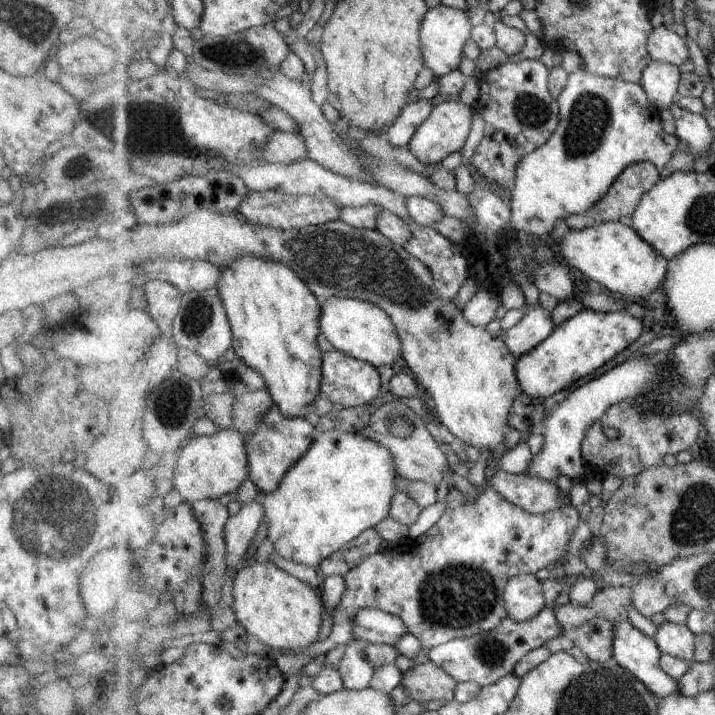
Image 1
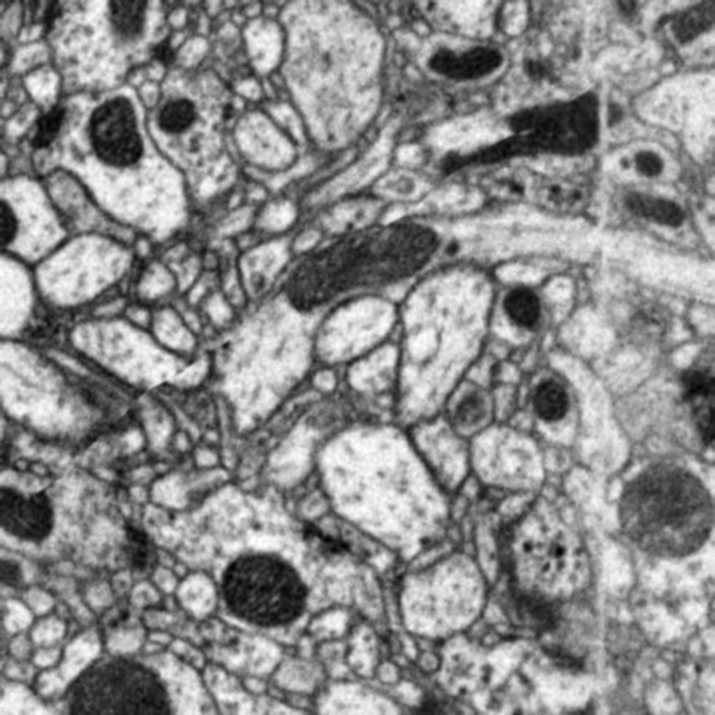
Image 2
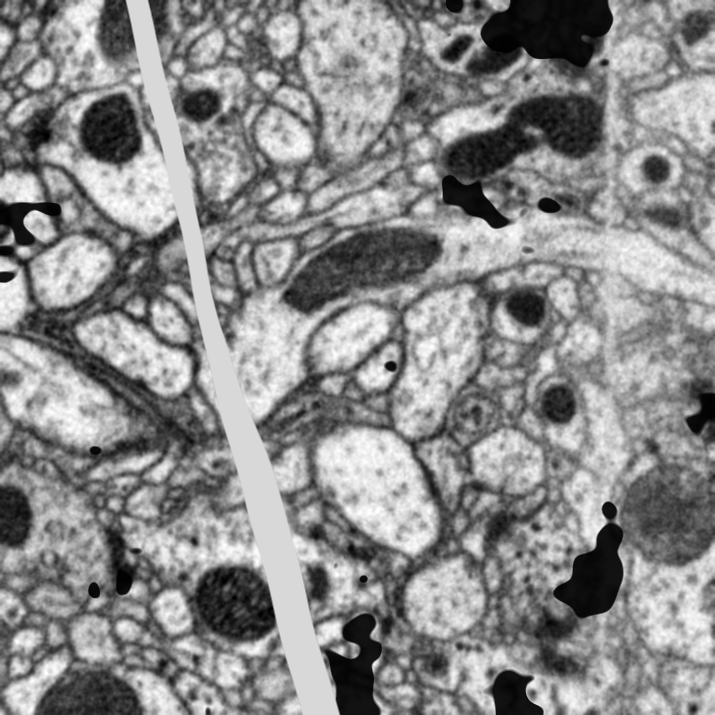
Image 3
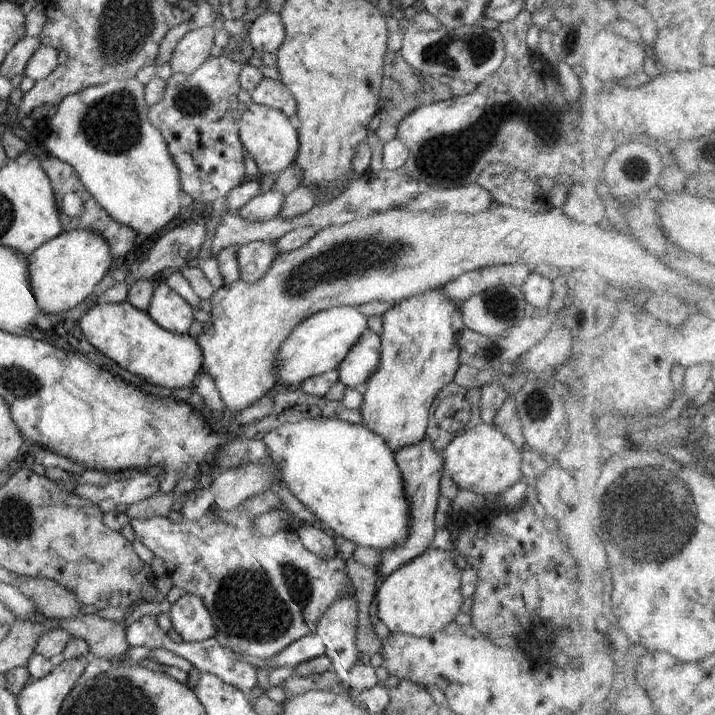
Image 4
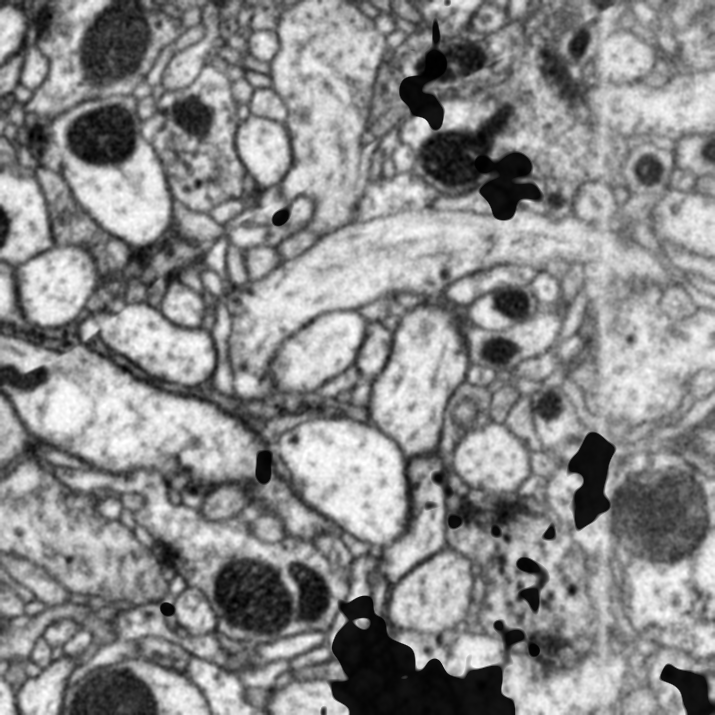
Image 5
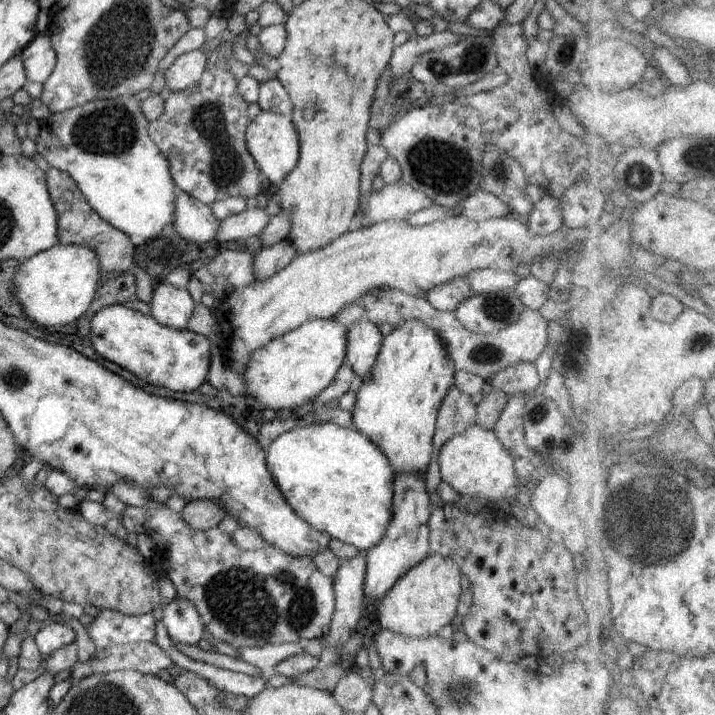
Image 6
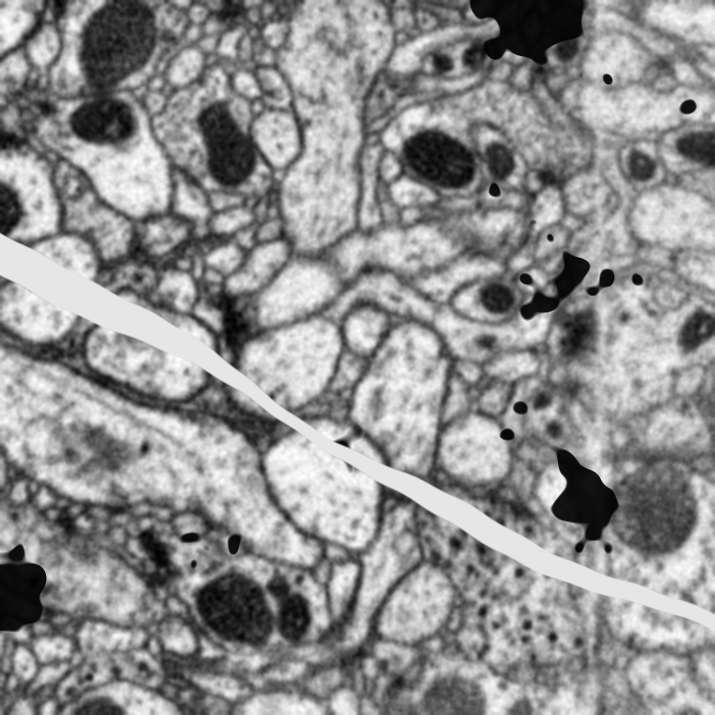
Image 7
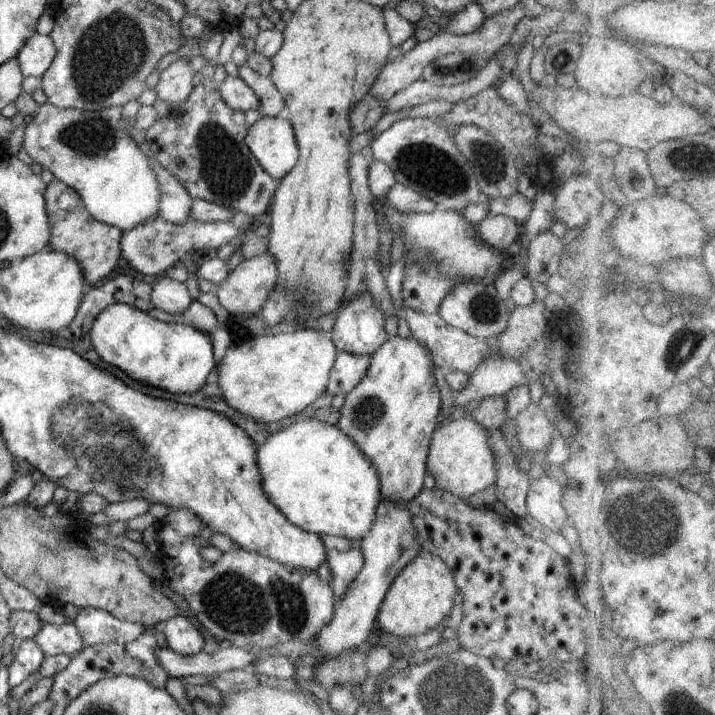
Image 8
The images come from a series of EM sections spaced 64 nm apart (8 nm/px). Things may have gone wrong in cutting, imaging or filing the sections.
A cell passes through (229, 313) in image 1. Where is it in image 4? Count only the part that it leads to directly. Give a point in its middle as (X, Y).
(420, 355)

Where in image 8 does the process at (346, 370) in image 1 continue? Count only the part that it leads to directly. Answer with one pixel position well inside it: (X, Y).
(360, 329)

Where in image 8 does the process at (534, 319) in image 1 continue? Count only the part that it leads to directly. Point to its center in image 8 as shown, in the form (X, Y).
(169, 296)

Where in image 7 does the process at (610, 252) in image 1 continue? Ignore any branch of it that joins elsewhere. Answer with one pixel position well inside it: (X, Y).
(41, 306)

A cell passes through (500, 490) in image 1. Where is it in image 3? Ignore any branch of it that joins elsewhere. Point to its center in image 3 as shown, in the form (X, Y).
(146, 503)

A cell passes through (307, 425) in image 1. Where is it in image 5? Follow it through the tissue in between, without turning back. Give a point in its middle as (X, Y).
(427, 477)

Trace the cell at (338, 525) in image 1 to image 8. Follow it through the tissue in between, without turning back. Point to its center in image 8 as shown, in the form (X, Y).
(311, 471)

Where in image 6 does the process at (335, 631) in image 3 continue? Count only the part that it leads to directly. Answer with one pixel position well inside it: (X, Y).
(267, 657)

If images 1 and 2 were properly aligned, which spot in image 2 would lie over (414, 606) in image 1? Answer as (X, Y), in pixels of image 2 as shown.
(309, 599)

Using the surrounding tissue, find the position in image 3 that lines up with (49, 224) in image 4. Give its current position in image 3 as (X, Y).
(42, 232)

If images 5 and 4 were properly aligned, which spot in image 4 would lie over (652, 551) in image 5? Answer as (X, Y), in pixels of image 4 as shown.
(638, 552)

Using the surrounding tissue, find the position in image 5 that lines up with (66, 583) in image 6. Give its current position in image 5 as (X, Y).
(75, 577)

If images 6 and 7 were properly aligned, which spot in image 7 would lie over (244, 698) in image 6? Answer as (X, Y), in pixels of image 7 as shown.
(241, 704)

